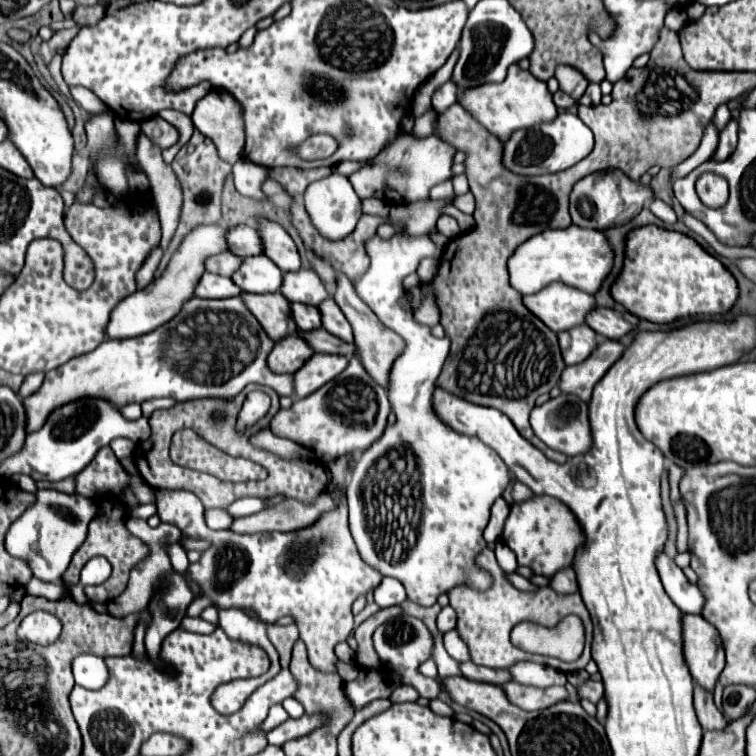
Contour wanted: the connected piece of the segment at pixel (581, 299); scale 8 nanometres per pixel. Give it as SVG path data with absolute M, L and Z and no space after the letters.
M548 284L536 294L524 296L524 306L554 332L584 324L586 314L596 306L594 296L568 284Z

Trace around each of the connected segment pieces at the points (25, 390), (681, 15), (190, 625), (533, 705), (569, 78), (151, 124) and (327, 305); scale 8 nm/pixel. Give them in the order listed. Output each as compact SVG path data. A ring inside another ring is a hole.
M30 374L30 376L26 376L24 382L22 382L22 386L20 386L20 390L18 390L18 396L26 398L26 396L34 394L40 388L42 380L44 380L44 374Z
M674 8L671 9L666 17L665 17L665 26L673 31L679 31L683 25L686 24L686 20L688 20L688 16L686 11Z
M184 618L182 628L188 632L198 632L198 634L210 634L214 632L214 626L202 618Z
M508 682L502 686L506 698L520 706L522 710L544 710L556 702L568 700L568 692L564 686L550 686L550 688L528 688L524 684Z
M560 64L560 68L556 68L556 80L560 84L560 90L570 94L574 100L580 100L580 96L584 94L588 80L584 80L582 72L576 72L576 68L568 68L566 64Z
M154 116L154 118L148 118L142 122L142 132L154 142L158 144L162 150L174 146L180 138L180 134L176 132L176 128L172 124L168 124L166 120L162 120L160 116Z
M332 298L324 300L324 304L320 304L318 310L322 314L322 326L328 332L332 332L332 336L336 336L336 338L340 338L340 340L344 340L348 344L354 340L352 338L352 328L348 324L346 316L342 314L342 310L338 308L338 304Z

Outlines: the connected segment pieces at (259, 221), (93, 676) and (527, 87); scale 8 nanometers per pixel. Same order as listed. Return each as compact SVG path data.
M256 218L256 230L264 236L264 254L282 270L294 272L300 270L300 256L290 234L276 222L268 218Z
M82 654L74 660L74 678L76 684L88 690L100 690L106 680L108 680L108 668L104 664L104 658L92 656L92 654Z
M512 64L512 68L508 68L506 80L500 84L482 84L480 88L464 88L458 102L464 104L464 108L468 108L468 112L476 116L476 122L480 126L488 128L488 132L492 132L502 142L506 142L514 130L532 128L540 122L550 122L558 114L558 108L554 106L546 82L540 82L528 70L522 70L518 64Z

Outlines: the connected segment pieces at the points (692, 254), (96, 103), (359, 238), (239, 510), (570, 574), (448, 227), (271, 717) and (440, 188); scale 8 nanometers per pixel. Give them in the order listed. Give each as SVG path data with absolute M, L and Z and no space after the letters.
M654 224L628 232L624 266L610 286L614 302L638 318L666 324L696 314L724 314L738 298L734 276L686 234L664 230Z
M72 86L70 90L72 90L74 100L76 100L88 114L92 114L92 112L108 112L108 114L112 114L112 110L108 110L108 106L106 106L94 92L90 92L90 90L86 90L86 88L78 88L78 86Z
M296 198L296 200L290 204L290 222L292 222L292 226L298 230L302 242L304 242L316 256L328 260L336 272L342 272L344 276L348 276L348 280L356 282L356 280L368 270L368 264L370 264L368 254L366 254L366 250L364 250L364 244L376 234L376 228L378 228L380 224L384 224L384 222L390 222L390 218L378 218L378 216L366 216L366 214L364 214L364 216L358 220L358 224L356 224L356 228L354 228L352 234L348 234L348 236L342 238L342 240L332 242L332 240L322 238L322 236L316 232L316 228L310 224L310 218L308 218L308 214L306 214L306 210L304 210L302 200Z
M242 498L238 502L234 502L230 508L228 508L228 514L232 518L240 518L240 516L248 516L248 514L254 514L254 512L260 512L266 508L266 500L264 498Z
M570 568L560 570L560 572L552 578L550 588L552 588L554 592L560 592L560 594L572 594L572 592L578 592L578 582L576 582L574 570L570 570Z
M442 214L442 216L438 218L436 230L438 230L438 232L442 232L444 236L448 236L448 238L456 238L456 236L460 234L458 222L456 222L452 216L446 216L446 214Z
M278 704L278 706L272 706L270 708L270 714L268 714L268 718L266 718L266 722L264 722L264 732L266 730L270 730L270 728L274 728L274 726L278 726L280 722L284 722L284 720L288 720L288 714L286 714L286 710Z
M448 180L448 182L444 182L444 184L434 186L434 188L430 190L430 198L432 198L432 200L440 200L440 198L444 198L444 200L452 200L452 198L454 198L452 180Z

